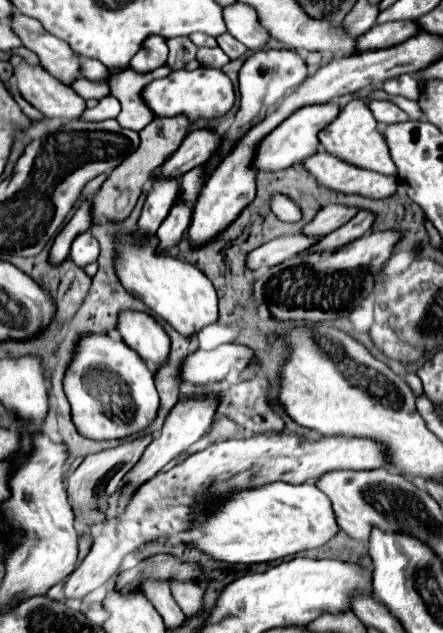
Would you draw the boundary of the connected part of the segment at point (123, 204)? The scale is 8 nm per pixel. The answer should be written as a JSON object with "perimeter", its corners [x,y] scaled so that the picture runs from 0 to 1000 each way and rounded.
{"perimeter":[[[411,180],[411,183],[388,183],[388,186],[348,186],[321,209],[316,209],[316,231],[302,243],[293,243],[248,278],[244,284],[235,288],[235,294],[221,300],[221,310],[212,313],[212,351],[221,341],[239,341],[244,348],[280,348],[289,344],[289,338],[298,335],[316,303],[321,303],[321,291],[330,291],[352,265],[361,265],[397,237],[402,231],[411,227],[411,221],[420,218],[424,212],[424,199],[429,199],[429,190]]]}

